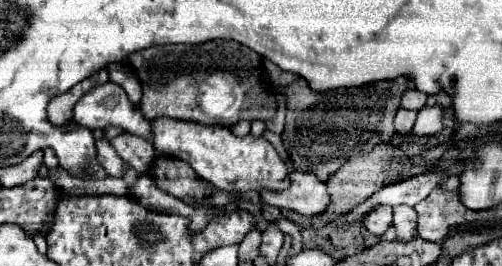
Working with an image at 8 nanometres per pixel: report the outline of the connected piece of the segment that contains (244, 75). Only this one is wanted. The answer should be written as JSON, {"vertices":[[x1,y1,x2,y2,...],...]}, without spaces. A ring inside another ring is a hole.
{"vertices":[[210,41,204,45,156,45,150,49,142,49,138,53,132,53,128,57,130,65,134,67,136,77,140,79,142,85,142,101,140,109,142,115,148,121,160,119,160,117,170,117,178,121,194,121,202,125,212,125,212,119,206,119,202,111,198,111,198,83,218,71,224,73,234,73,242,93,242,109,240,113,230,119,230,121,218,121,219,125,230,127,241,120,270,121,276,113,276,97,268,95,262,85,260,85,260,55,254,53,252,49,236,43,236,41],[218,67,228,67,227,70,218,70]]}

